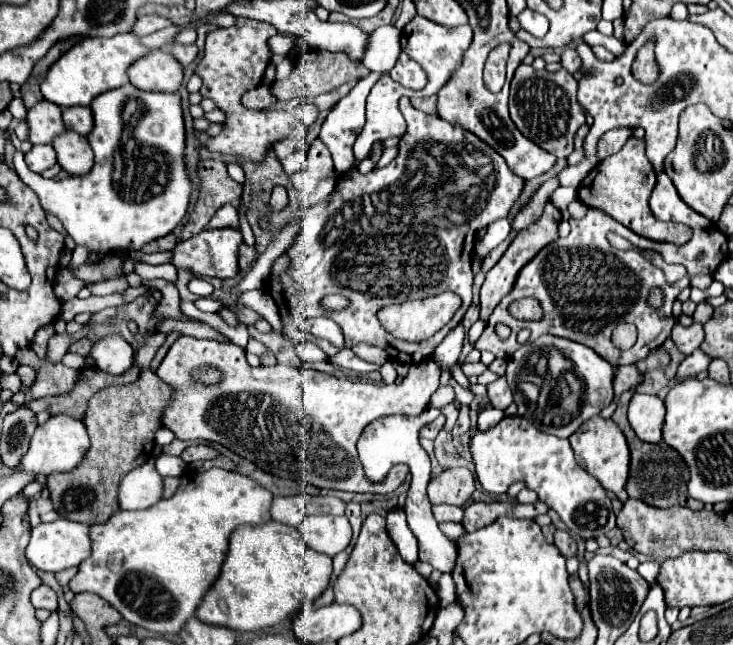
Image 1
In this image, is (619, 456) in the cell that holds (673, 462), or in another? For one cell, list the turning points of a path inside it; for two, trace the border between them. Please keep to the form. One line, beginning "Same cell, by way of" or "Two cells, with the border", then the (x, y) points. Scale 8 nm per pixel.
Two cells, with the border (611, 419), (622, 429), (622, 432), (626, 437), (628, 448), (630, 451), (629, 476), (627, 484), (625, 485), (625, 489), (628, 493), (629, 499)

